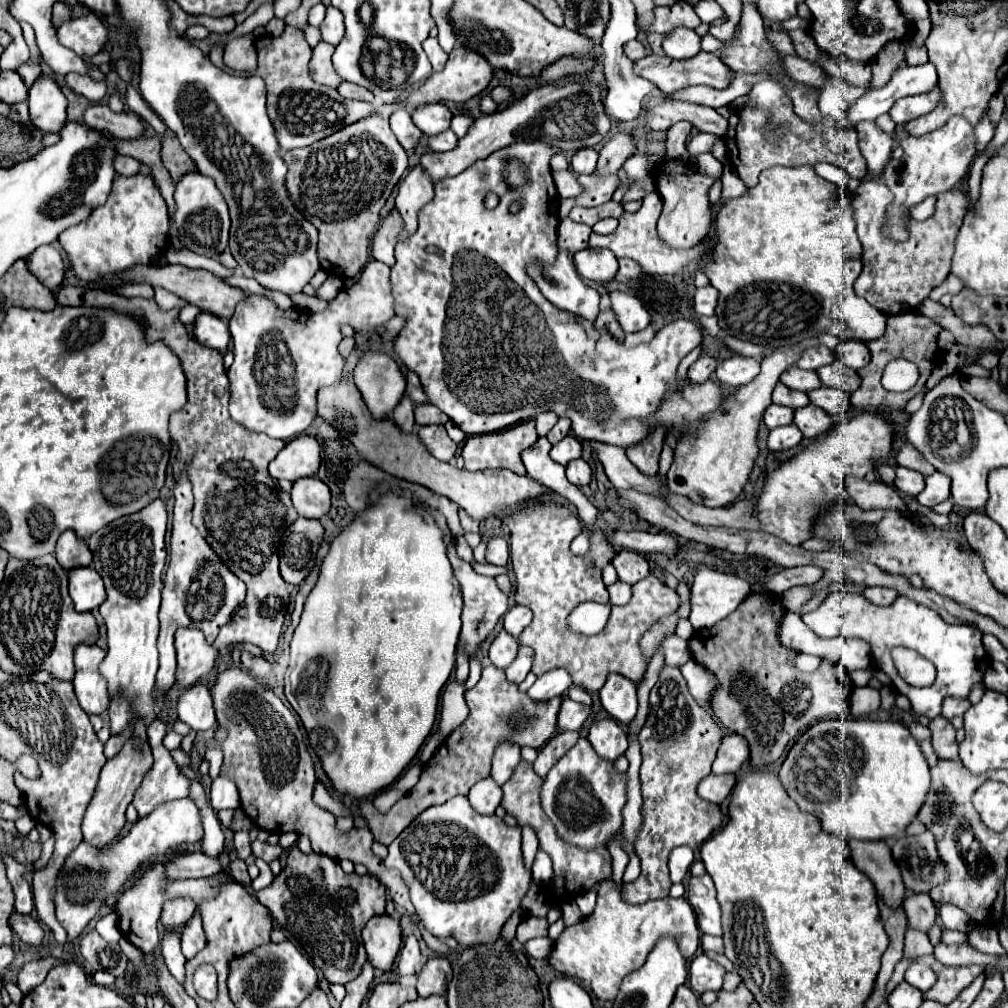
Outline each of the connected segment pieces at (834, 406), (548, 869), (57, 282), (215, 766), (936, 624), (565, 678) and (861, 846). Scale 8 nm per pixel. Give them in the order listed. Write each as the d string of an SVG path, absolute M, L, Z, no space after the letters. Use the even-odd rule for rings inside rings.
M819 387L819 389L813 389L807 393L811 403L821 407L823 411L827 411L829 415L839 415L839 413L845 413L849 411L851 407L851 401L849 401L849 395L841 389L835 389L835 387Z
M539 851L537 857L535 857L535 863L533 863L533 879L535 879L535 883L541 883L541 885L551 883L551 879L553 879L551 859L543 851Z
M53 245L39 247L33 251L27 259L29 271L53 293L59 291L63 279L65 279L65 263L61 259L61 253Z
M215 745L213 749L207 749L207 753L205 753L205 759L209 759L209 763L211 763L211 769L209 769L209 777L211 779L215 779L217 775L219 775L219 771L221 771L221 759L223 759L223 755L221 755L221 749Z
M833 591L831 595L827 595L819 609L803 615L803 621L815 631L815 635L823 639L841 635L865 639L871 645L875 665L893 679L893 685L897 687L899 693L909 697L913 711L929 719L941 715L941 705L945 697L967 697L973 685L983 679L983 673L989 667L987 663L989 657L982 643L983 634L977 627L945 623L937 611L921 603L915 603L907 597L897 597L893 607L875 607L861 593ZM897 645L915 649L919 655L923 655L937 667L937 679L933 685L913 687L899 677L891 659L891 649Z
M553 669L545 675L541 675L529 689L527 695L533 701L547 701L553 695L563 695L563 691L567 691L571 687L571 679L569 673L565 673L563 669Z
M849 841L849 847L853 853L853 863L873 881L879 899L883 899L883 903L889 907L899 907L905 899L905 887L887 843Z

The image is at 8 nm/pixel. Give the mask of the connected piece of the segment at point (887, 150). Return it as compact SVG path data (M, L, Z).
M859 121L855 125L855 131L859 137L859 149L869 165L869 175L873 179L881 177L885 161L891 159L891 149L893 149L891 135L879 129L875 121Z

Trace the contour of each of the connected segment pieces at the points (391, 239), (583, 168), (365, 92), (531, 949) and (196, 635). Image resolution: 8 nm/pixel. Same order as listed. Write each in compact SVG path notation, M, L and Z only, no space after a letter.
M393 209L379 225L379 229L375 231L373 235L373 241L371 241L371 255L373 259L393 267L395 263L395 257L393 257L393 249L397 245L397 237L399 233L403 231L403 219L401 219L401 213L397 209Z
M581 149L573 155L571 167L575 175L591 175L597 165L597 151L595 149Z
M343 81L341 83L341 89L337 89L337 91L345 99L359 99L359 101L369 101L369 103L375 99L369 89L359 87L359 85L353 85L353 83L347 83L347 81Z
M537 937L537 939L529 939L525 943L525 951L533 957L533 959L547 959L549 953L553 949L553 941L549 937Z
M181 627L175 633L175 649L177 649L177 683L189 687L205 677L215 661L217 651L209 645L201 631Z

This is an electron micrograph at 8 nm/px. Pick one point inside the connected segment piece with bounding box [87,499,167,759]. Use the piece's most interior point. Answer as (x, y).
(129, 554)

